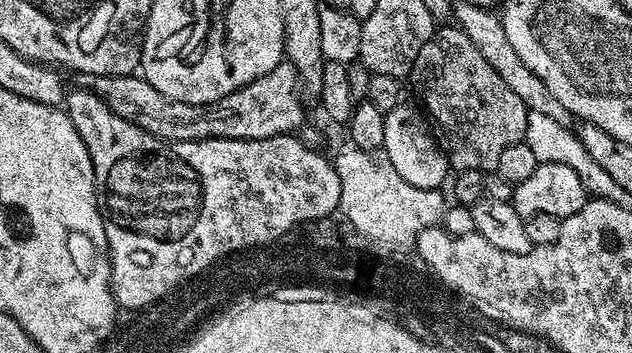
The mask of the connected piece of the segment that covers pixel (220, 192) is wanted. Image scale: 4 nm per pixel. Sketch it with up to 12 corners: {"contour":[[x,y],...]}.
{"contour":[[92,91],[119,308],[295,220],[340,177],[297,134],[165,143]]}

